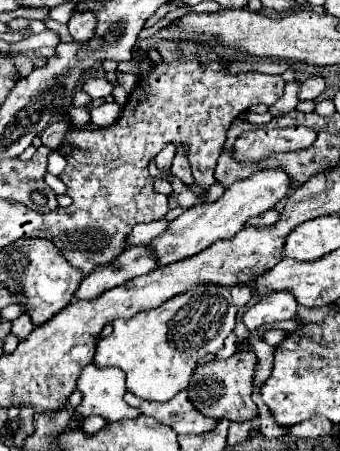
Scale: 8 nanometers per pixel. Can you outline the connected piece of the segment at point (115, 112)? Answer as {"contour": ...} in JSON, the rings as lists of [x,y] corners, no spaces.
{"contour":[[[105,102],[99,107],[89,111],[91,122],[97,127],[108,126],[120,117],[121,107],[117,103]]]}

